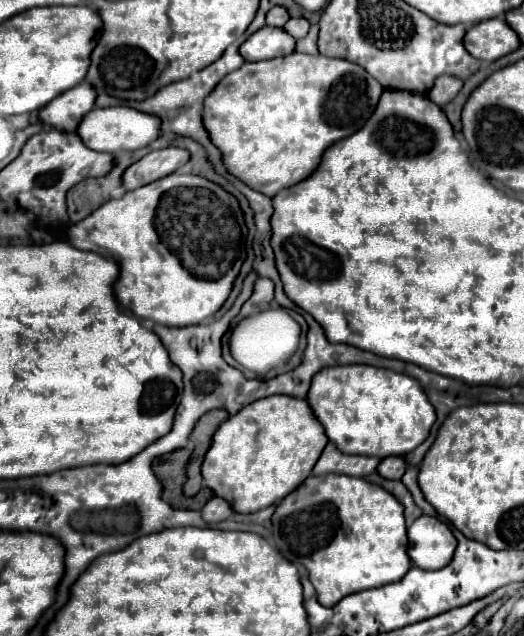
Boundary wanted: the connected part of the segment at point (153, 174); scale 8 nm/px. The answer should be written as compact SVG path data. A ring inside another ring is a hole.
M166 147L160 151L152 151L124 171L122 187L126 187L126 191L144 187L160 177L170 175L186 161L188 161L188 151L178 149L178 147Z

